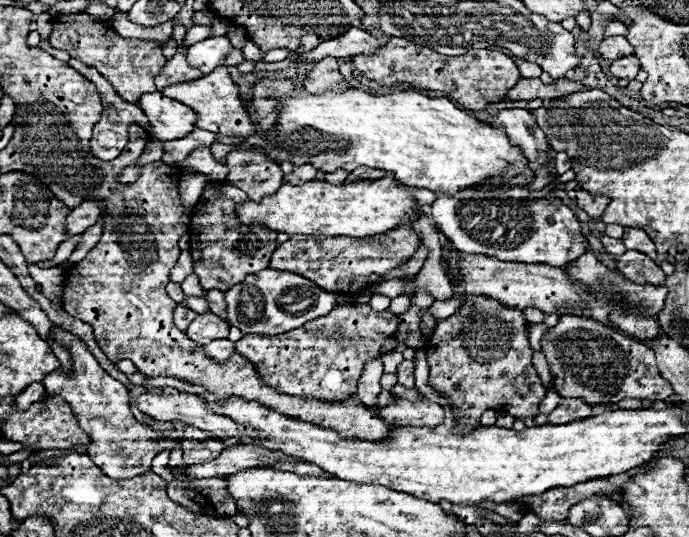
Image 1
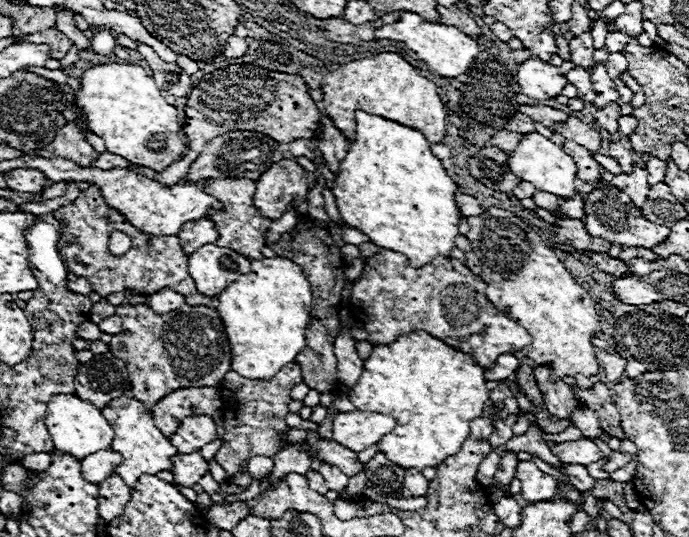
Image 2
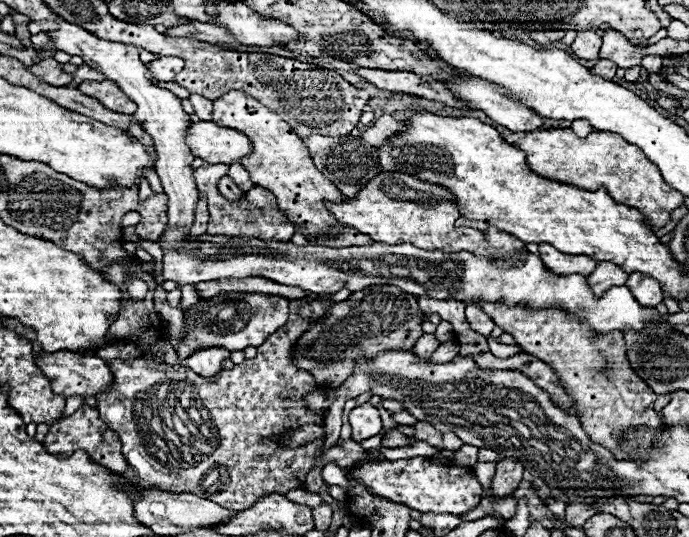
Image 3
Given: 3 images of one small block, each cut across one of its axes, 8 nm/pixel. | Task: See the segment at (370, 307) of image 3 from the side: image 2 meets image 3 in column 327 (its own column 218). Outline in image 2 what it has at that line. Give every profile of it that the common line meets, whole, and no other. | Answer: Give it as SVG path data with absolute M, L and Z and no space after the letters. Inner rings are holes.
M138 304L118 306L116 314L122 318L124 328L110 342L110 352L126 364L136 400L152 408L156 400L164 398L176 388L196 384L210 384L212 388L220 388L224 374L230 370L232 354L224 324L216 310L182 304L176 312L160 316L146 304Z

